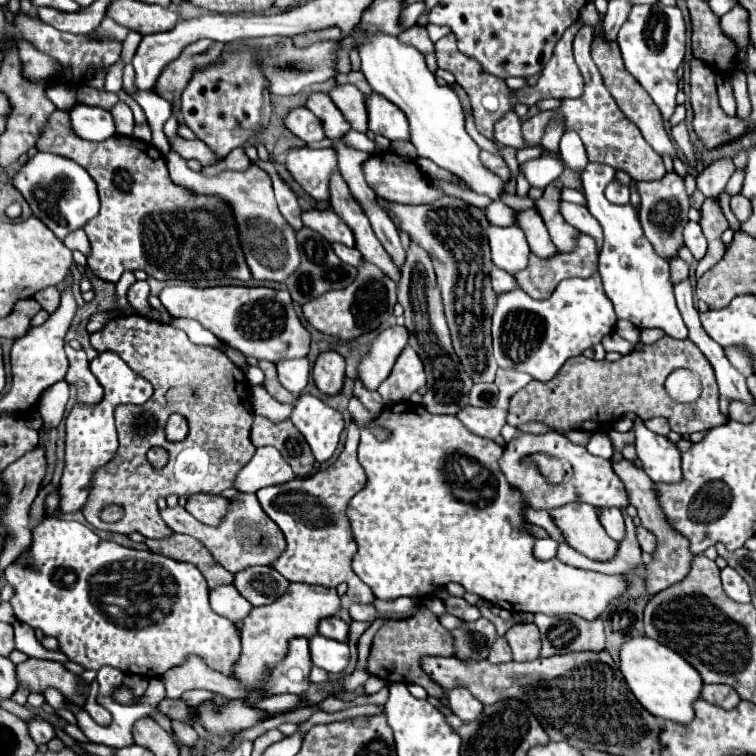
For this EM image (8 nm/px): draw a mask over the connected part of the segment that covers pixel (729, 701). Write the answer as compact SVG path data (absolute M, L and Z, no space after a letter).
M703 685L701 699L719 705L723 709L733 709L741 699L737 697L737 691L729 689L727 685Z

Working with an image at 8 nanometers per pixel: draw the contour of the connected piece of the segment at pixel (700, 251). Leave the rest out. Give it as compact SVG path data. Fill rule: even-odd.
M690 221L683 231L684 243L689 247L689 251L693 253L693 257L699 261L705 257L707 253L707 241L703 237L703 231L699 227L699 223Z

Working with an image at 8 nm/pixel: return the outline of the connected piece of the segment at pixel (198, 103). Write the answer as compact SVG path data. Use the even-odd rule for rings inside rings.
M227 53L223 63L197 71L181 97L181 113L185 125L215 153L217 159L225 159L231 149L251 141L271 117L269 83L255 63L253 53Z

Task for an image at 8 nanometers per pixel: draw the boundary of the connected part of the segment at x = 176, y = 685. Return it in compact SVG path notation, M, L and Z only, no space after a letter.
M189 657L185 665L167 671L161 679L169 699L179 699L185 691L191 689L209 689L223 695L225 699L247 699L247 685L211 671L199 657Z

